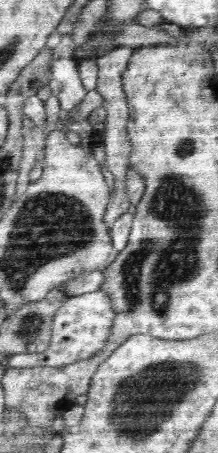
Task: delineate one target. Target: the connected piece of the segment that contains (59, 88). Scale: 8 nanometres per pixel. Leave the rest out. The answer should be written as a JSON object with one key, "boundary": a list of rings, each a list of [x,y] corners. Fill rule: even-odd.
{"boundary":[[[54,52],[49,66],[52,69],[49,82],[51,94],[58,98],[64,112],[72,112],[87,92],[78,75],[78,62],[61,58]]]}

